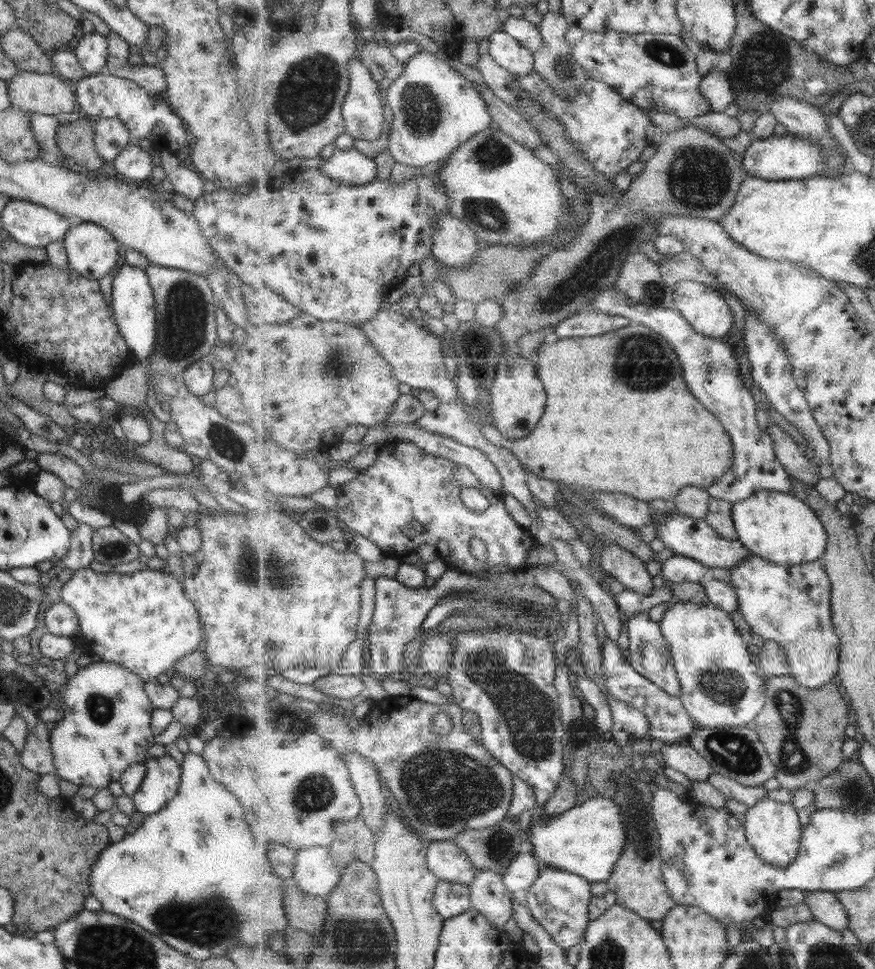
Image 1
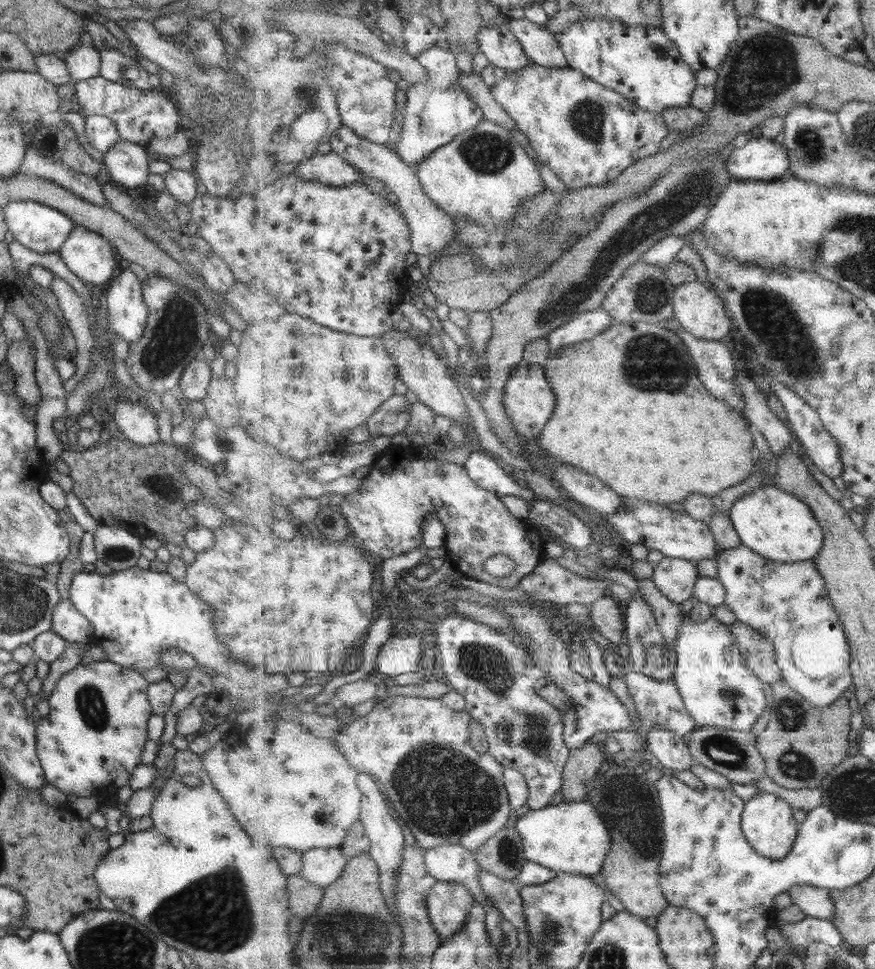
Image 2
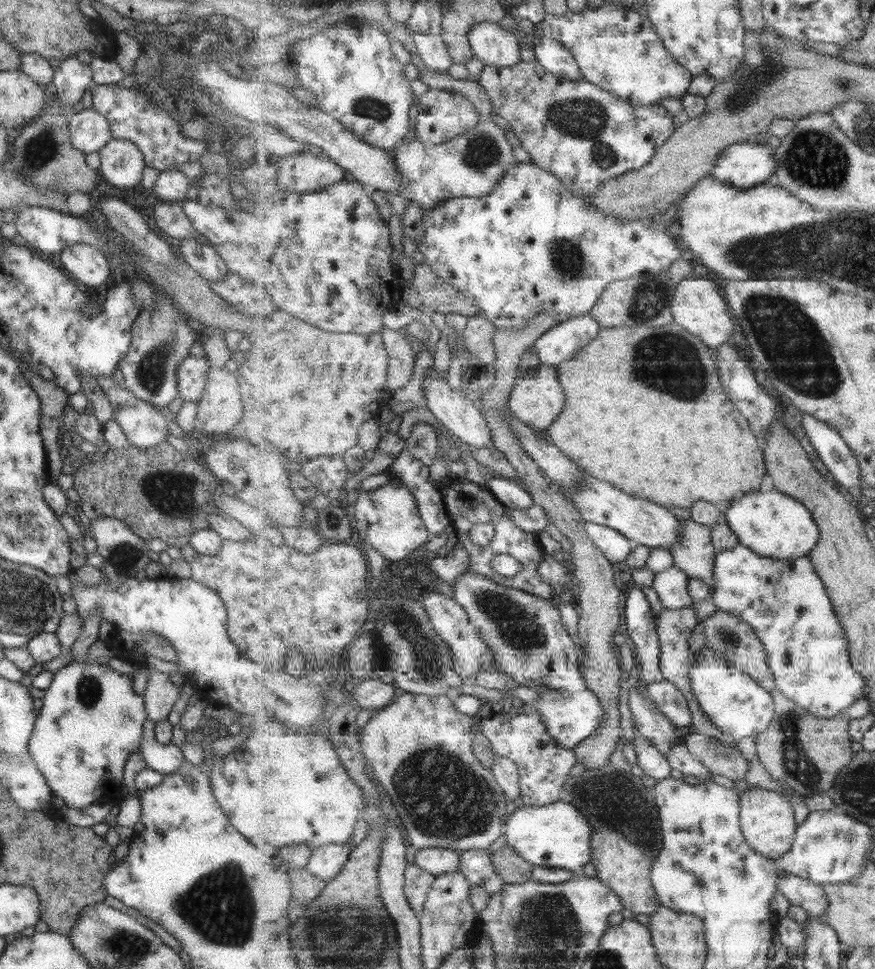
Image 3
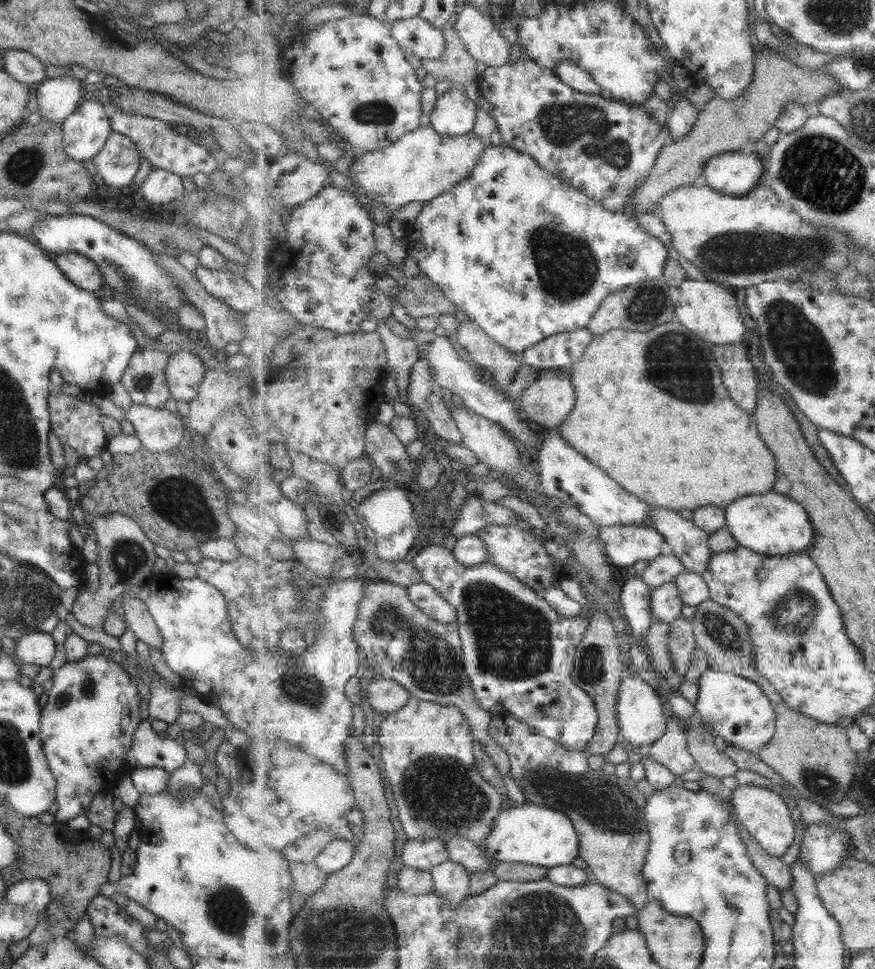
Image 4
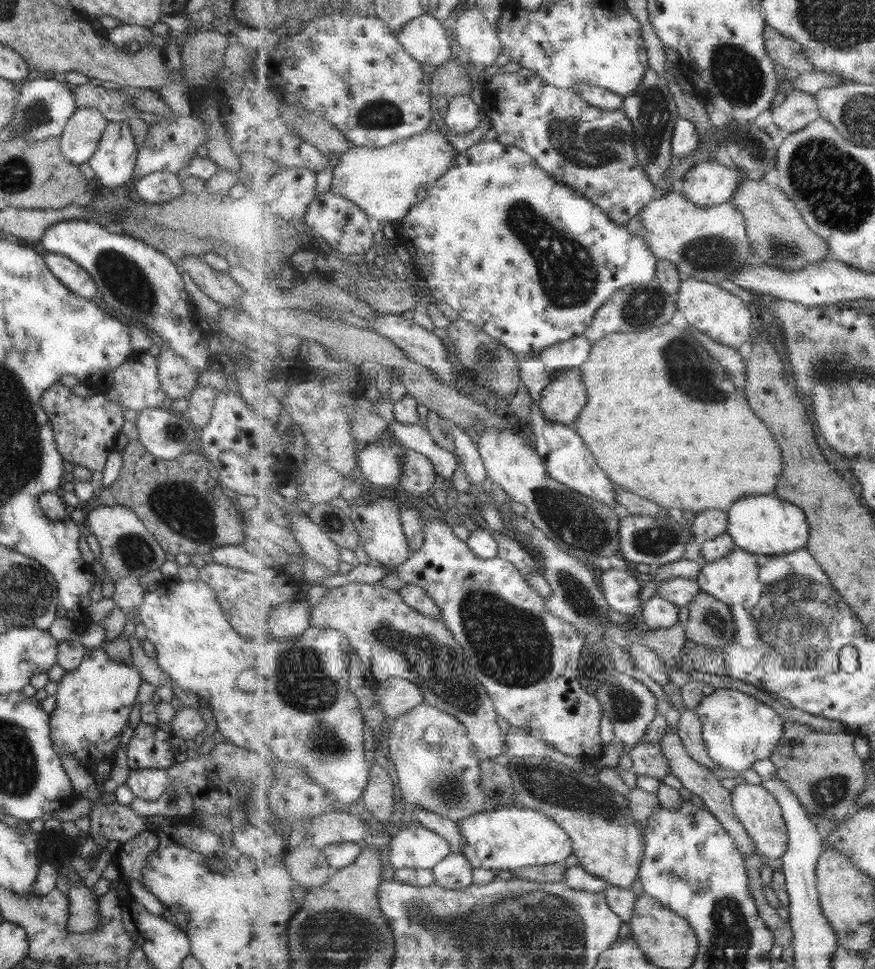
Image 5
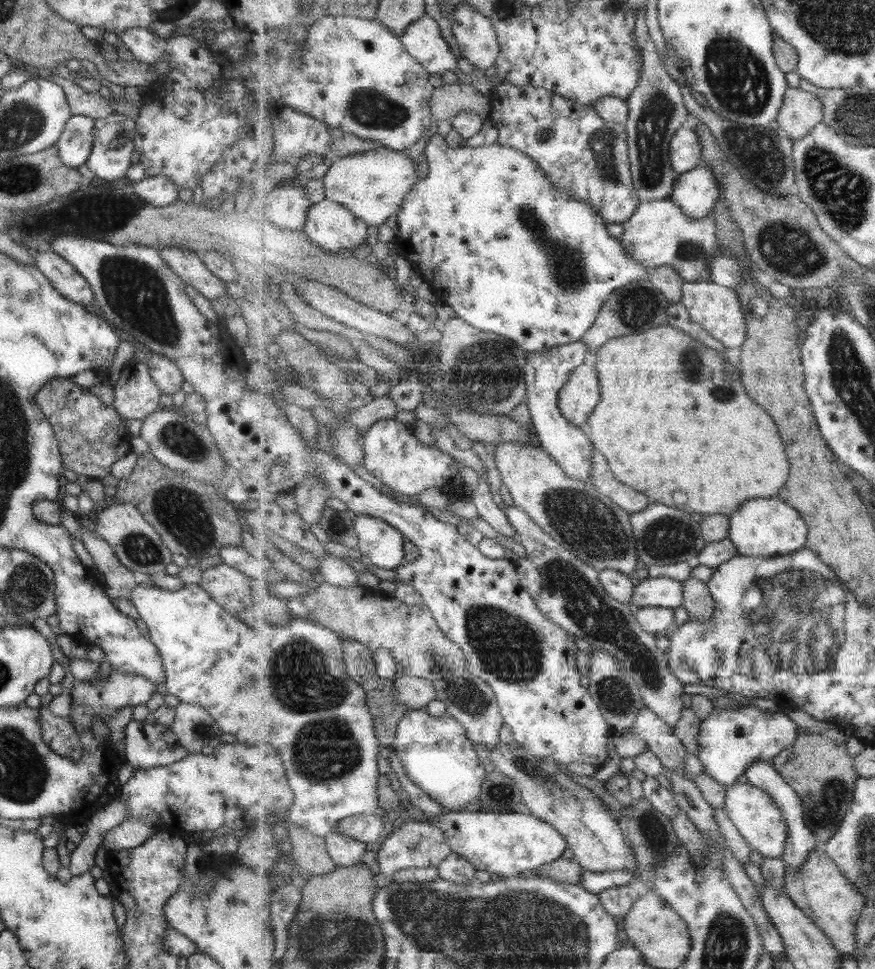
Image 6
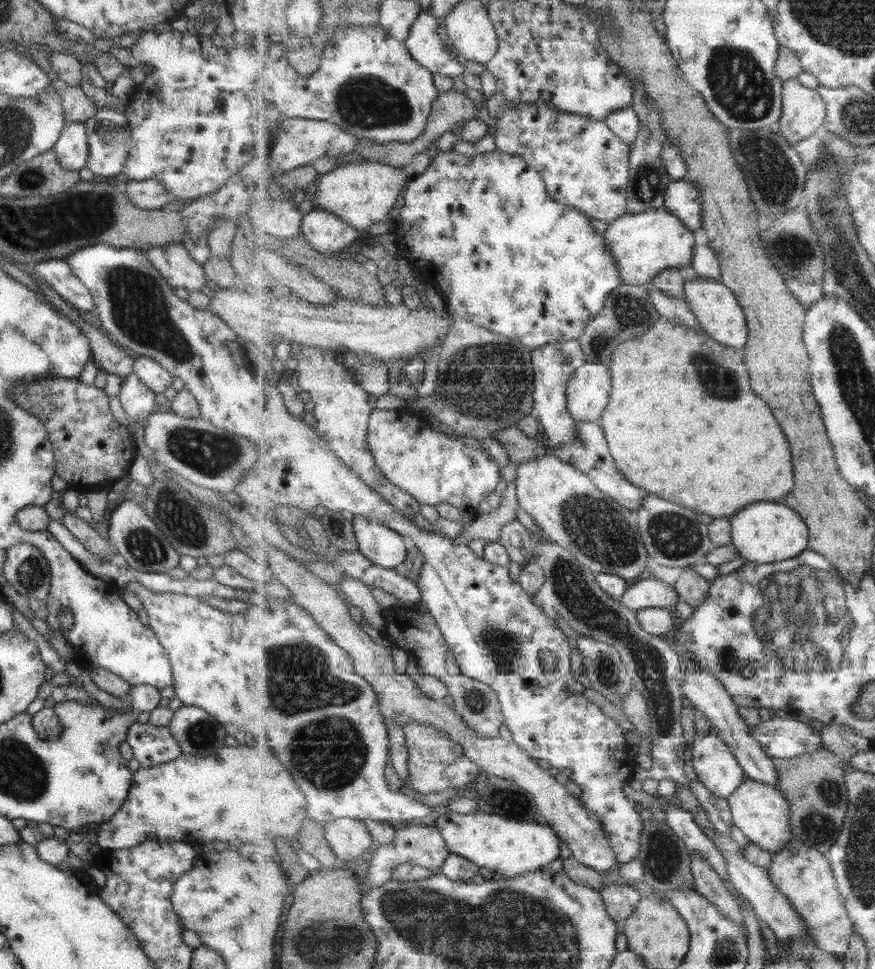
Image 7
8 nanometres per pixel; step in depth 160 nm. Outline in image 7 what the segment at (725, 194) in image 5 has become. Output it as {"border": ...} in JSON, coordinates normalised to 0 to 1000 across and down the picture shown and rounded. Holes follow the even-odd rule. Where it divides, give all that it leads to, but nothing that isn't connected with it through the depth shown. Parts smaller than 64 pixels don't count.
{"border":[[[778,185],[762,191],[759,207],[765,219],[774,222],[785,235],[801,243],[803,235],[803,209],[800,194],[794,187]]]}

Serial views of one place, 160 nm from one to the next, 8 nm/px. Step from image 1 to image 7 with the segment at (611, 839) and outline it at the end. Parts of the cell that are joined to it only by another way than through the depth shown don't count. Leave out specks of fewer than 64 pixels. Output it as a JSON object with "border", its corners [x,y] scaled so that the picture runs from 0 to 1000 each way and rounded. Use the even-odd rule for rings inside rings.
{"border":[[[547,837],[541,840],[510,838],[499,844],[497,851],[505,859],[515,880],[525,881],[549,895],[573,900],[577,906],[609,900],[641,885],[641,866],[625,850],[593,847]]]}

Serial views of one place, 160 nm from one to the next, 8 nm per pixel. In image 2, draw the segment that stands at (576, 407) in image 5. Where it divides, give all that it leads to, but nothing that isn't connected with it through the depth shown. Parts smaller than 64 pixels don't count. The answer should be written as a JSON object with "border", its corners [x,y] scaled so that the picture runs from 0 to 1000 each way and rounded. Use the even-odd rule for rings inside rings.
{"border":[[[600,372],[590,378],[590,382],[586,382],[577,399],[576,418],[579,427],[585,431],[586,440],[592,448],[599,449],[605,455],[618,450],[623,438],[632,429],[637,413],[629,394],[625,392],[622,379]]]}

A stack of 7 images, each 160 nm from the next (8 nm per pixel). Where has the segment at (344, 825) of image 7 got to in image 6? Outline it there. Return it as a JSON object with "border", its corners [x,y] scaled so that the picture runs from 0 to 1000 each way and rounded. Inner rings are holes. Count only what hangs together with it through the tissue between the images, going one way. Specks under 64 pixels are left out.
{"border":[[[386,856],[373,863],[373,872],[379,886],[390,894],[408,894],[419,879],[419,870],[394,863]]]}

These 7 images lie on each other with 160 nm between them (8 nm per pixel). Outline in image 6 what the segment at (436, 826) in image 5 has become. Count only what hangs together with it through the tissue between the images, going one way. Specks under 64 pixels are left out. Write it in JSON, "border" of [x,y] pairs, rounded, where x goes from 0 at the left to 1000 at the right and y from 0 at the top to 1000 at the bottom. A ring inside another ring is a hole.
{"border":[[[448,776],[445,782],[447,793],[453,797],[453,801],[457,806],[458,813],[461,813],[469,824],[469,827],[483,837],[490,844],[499,844],[506,841],[506,833],[498,826],[495,826],[480,811],[477,811],[467,801],[465,801],[463,792],[458,783]]]}

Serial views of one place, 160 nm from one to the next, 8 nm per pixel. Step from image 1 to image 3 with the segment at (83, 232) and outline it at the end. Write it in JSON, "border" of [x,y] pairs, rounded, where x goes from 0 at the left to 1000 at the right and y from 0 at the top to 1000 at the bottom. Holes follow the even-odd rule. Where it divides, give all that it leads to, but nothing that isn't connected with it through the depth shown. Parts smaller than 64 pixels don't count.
{"border":[[[89,250],[74,254],[67,264],[75,283],[90,295],[97,293],[106,297],[106,295],[120,293],[125,285],[125,275],[122,265],[113,257],[99,251]]]}

